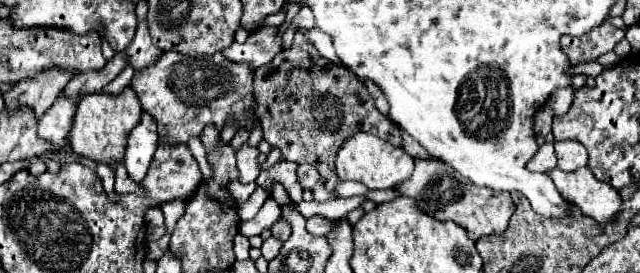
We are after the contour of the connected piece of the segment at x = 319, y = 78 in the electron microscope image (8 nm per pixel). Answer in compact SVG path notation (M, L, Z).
M298 31L292 47L278 53L268 65L258 67L254 75L256 115L260 117L264 139L280 149L286 161L308 163L318 169L320 179L312 189L314 201L318 203L336 199L332 193L338 183L334 157L346 137L364 131L376 133L396 147L402 145L398 125L374 107L364 83L350 69L326 65L326 61L328 59L312 47L306 35Z

